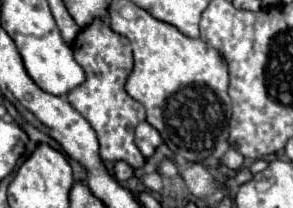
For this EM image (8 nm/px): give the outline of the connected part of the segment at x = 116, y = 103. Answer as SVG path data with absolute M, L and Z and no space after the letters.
M95 18L73 40L73 56L83 66L87 80L71 90L67 102L93 126L101 144L101 158L105 162L125 160L133 168L141 168L145 158L135 146L135 128L145 120L145 108L125 92L125 82L133 72L133 52L125 36L113 32L101 18Z

